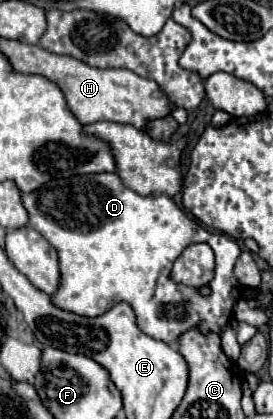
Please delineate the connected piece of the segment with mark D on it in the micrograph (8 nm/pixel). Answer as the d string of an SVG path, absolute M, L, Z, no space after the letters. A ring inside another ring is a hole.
M101 172L101 174L81 174L63 180L51 180L41 188L21 196L25 210L29 212L29 224L57 250L59 254L59 288L51 296L51 302L67 312L95 318L113 308L119 302L131 304L137 326L151 338L163 340L167 344L179 338L179 330L187 330L187 326L203 326L203 330L223 332L227 322L233 316L233 304L241 298L243 286L233 274L233 266L241 254L237 242L221 232L205 230L197 220L189 218L169 196L151 194L139 196L137 192L123 186L117 174ZM191 242L207 242L215 252L215 278L211 280L211 296L201 296L197 288L189 288L177 282L171 282L169 272L175 258L191 244Z

